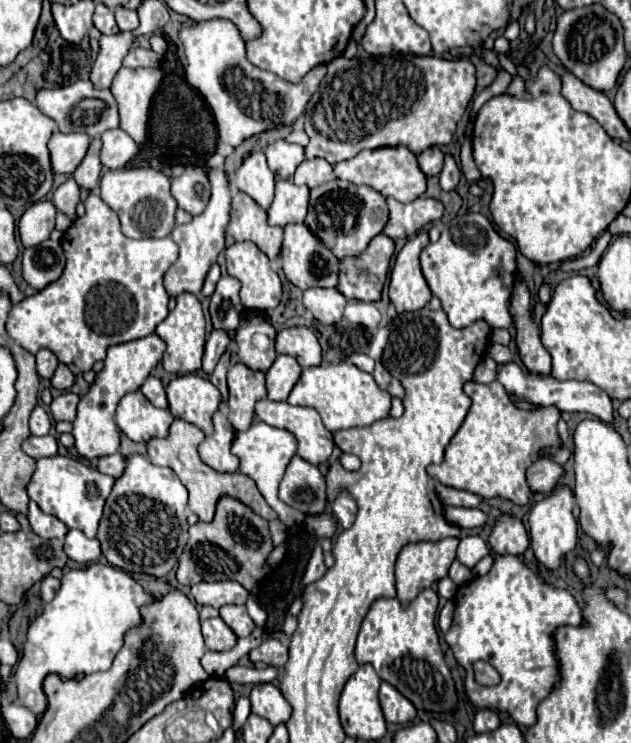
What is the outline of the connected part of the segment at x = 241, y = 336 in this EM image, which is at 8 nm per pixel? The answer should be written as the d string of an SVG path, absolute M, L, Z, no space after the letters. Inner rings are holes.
M248 322L240 330L236 330L236 344L238 344L238 358L250 368L266 372L276 358L274 342L276 330L268 322Z

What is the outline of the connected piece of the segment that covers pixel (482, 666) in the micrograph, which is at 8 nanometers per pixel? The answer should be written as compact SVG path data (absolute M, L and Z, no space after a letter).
M476 662L474 676L476 676L476 682L482 686L496 686L500 682L500 674L488 662Z

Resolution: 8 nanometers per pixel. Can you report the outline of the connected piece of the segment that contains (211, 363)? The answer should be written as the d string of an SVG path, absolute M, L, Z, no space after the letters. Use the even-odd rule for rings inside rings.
M214 330L208 338L206 338L206 348L204 348L204 358L202 358L202 372L206 376L210 376L216 368L216 362L220 358L220 354L224 350L228 350L228 346L232 344L230 336L226 336L226 332L218 332Z

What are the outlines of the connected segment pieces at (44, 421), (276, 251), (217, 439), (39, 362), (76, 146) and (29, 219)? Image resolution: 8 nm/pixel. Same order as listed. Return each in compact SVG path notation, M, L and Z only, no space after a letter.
M36 406L30 416L30 432L34 436L44 436L48 434L48 430L50 430L50 418L42 406Z
M232 192L232 212L226 232L236 242L252 240L270 260L280 256L282 228L268 226L266 212L258 208L258 204L254 204L254 200L250 200L244 192Z
M218 410L214 414L214 434L206 436L206 440L198 446L200 458L214 468L220 474L232 474L238 472L238 458L230 452L232 440L234 440L234 428L226 418L224 410Z
M42 348L42 350L36 352L36 368L38 368L38 374L42 378L50 378L54 374L56 366L58 366L58 360L50 350Z
M56 130L48 142L52 172L54 174L72 174L78 168L78 164L82 162L88 144L90 144L90 136L62 134Z
M40 200L34 202L30 208L26 208L18 220L18 232L22 244L28 248L44 242L54 228L54 218L56 208L50 200Z

